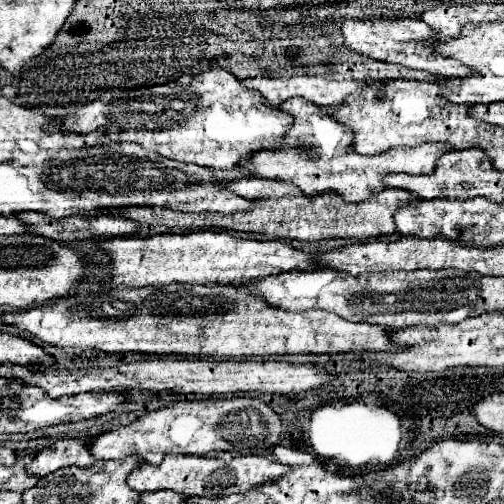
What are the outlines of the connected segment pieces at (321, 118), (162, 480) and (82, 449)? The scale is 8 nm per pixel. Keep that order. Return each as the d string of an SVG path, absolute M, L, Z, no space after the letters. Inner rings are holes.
M304 98L286 100L284 110L290 110L294 124L292 132L284 136L282 146L276 150L260 150L260 160L240 160L240 168L250 178L266 180L286 180L296 184L306 198L316 194L334 192L344 198L344 202L362 202L370 196L376 196L382 190L382 176L392 172L404 174L426 174L434 172L434 160L452 148L448 144L422 144L422 146L402 146L378 156L362 156L350 152L352 132L346 124L324 114L316 104L310 104Z
M172 456L166 458L162 466L142 464L142 468L132 470L128 476L128 486L138 492L158 492L158 490L174 490L184 496L202 496L202 498L224 498L230 494L242 494L258 484L268 480L278 480L288 474L290 468L284 464L276 464L266 456L236 456L230 462L220 458L200 458L200 456Z
M58 440L50 448L44 448L42 452L38 452L38 456L26 468L26 472L30 476L42 478L42 476L48 476L62 466L88 468L94 462L96 460L94 460L94 456L90 456L86 442L82 442L82 440Z

